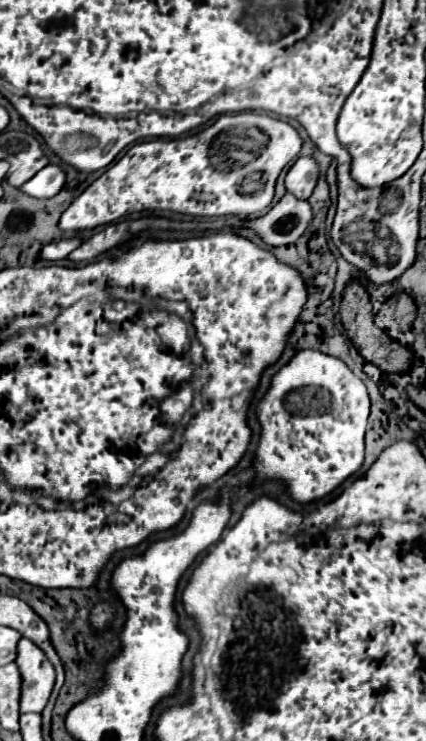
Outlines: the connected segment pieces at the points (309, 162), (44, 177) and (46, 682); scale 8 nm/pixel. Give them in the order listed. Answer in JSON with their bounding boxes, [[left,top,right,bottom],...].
[[285,157,319,199],[21,165,65,199],[17,639,55,713]]

